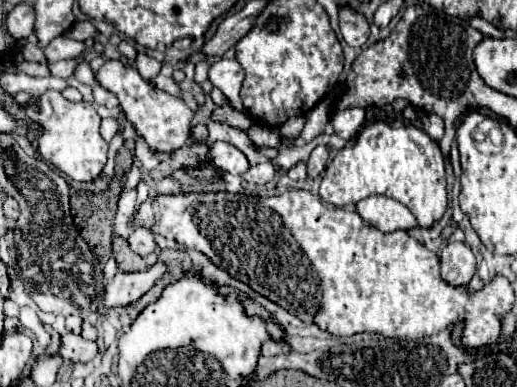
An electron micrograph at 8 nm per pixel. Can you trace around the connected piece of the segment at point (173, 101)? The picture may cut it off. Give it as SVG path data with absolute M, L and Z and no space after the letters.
M107 61L97 73L97 83L111 91L117 99L121 109L127 115L127 121L133 123L135 131L147 141L147 145L157 153L175 153L183 145L187 145L191 137L191 119L193 111L183 103L183 99L173 97L161 89L157 89L153 83L145 81L135 67L125 67L121 61Z

